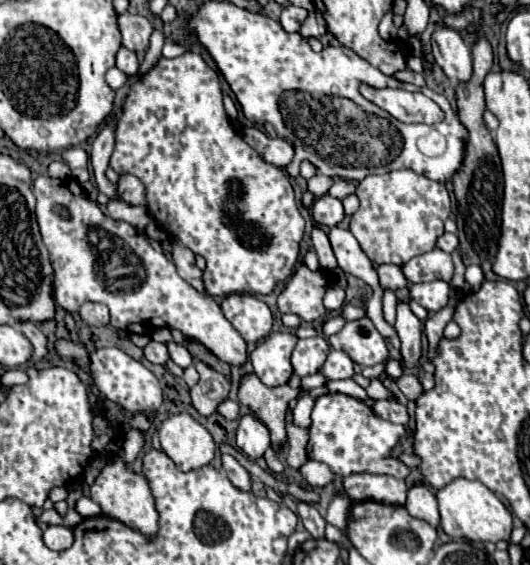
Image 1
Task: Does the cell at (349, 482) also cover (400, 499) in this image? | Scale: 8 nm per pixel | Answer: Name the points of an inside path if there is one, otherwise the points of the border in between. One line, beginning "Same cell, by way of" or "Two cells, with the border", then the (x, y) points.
Same cell, by way of (373, 483)

